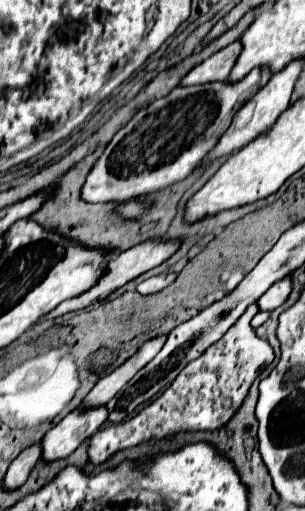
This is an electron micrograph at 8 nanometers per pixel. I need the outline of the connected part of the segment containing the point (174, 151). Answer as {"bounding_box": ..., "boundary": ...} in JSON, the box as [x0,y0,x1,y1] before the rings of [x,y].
{"bounding_box":[81,68,269,202],"boundary":[[[255,68],[235,84],[211,82],[185,88],[177,86],[165,98],[145,106],[105,146],[85,178],[81,200],[125,202],[185,180],[229,128],[235,112],[267,84],[269,76],[267,68]]]}

